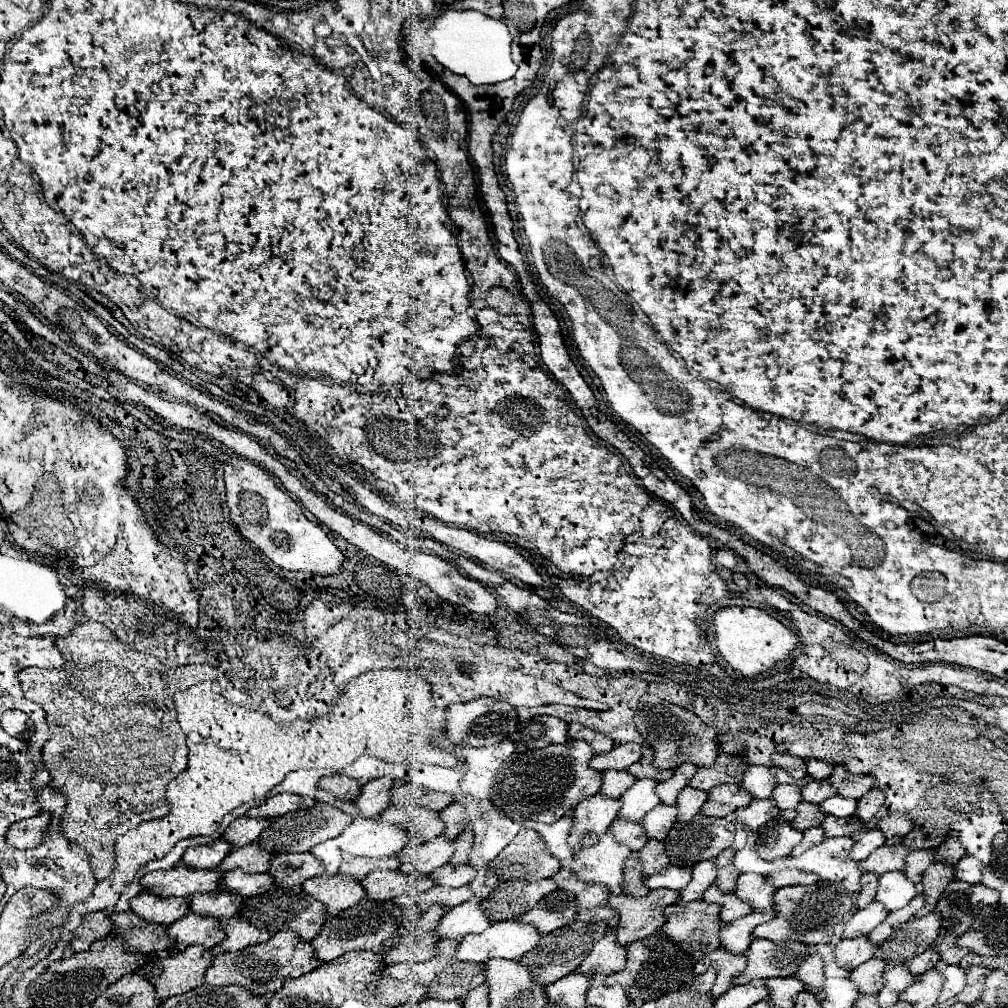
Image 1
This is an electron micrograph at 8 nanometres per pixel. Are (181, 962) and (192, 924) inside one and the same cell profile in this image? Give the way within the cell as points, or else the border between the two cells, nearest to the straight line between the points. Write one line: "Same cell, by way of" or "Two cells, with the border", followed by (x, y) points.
Two cells, with the border (178, 949), (183, 949), (189, 947), (190, 945), (203, 945), (205, 948), (215, 950)

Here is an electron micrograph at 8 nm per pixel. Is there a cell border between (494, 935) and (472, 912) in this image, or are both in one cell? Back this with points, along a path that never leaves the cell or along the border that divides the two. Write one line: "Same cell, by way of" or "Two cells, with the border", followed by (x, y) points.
Two cells, with the border (459, 942), (469, 934), (484, 932), (494, 921)

